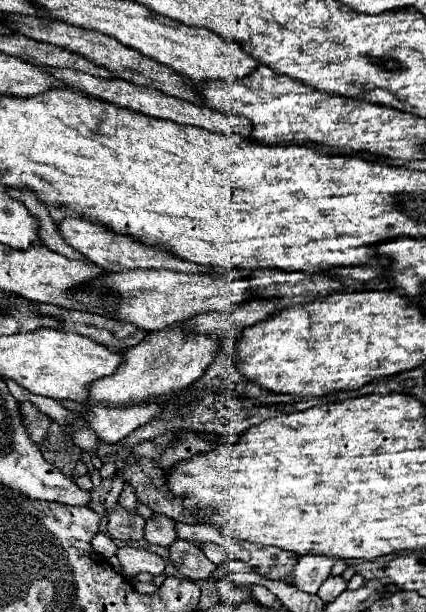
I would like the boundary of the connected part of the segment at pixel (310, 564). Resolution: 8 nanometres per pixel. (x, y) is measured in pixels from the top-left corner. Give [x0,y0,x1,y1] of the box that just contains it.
[293,556,333,594]

